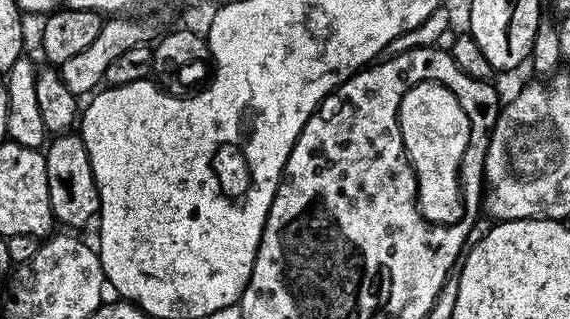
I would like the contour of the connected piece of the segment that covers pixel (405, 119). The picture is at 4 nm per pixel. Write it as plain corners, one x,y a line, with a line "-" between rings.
435,82
421,84
415,90
411,88
409,96
405,100
401,100
403,106
399,108
399,128
403,130
407,146
409,146
409,160
413,162
413,158
415,158
419,170
421,170
421,166
425,166
425,158
437,160
437,156
439,156
439,162
441,162
441,150
451,150
455,146
455,142
459,142
459,146
461,146
461,138
465,138
465,142
473,142
473,120
469,118
469,112
465,110
465,106
461,102
455,102
455,98
451,96
453,92
447,92
441,88
445,84
447,82
443,82
439,86

